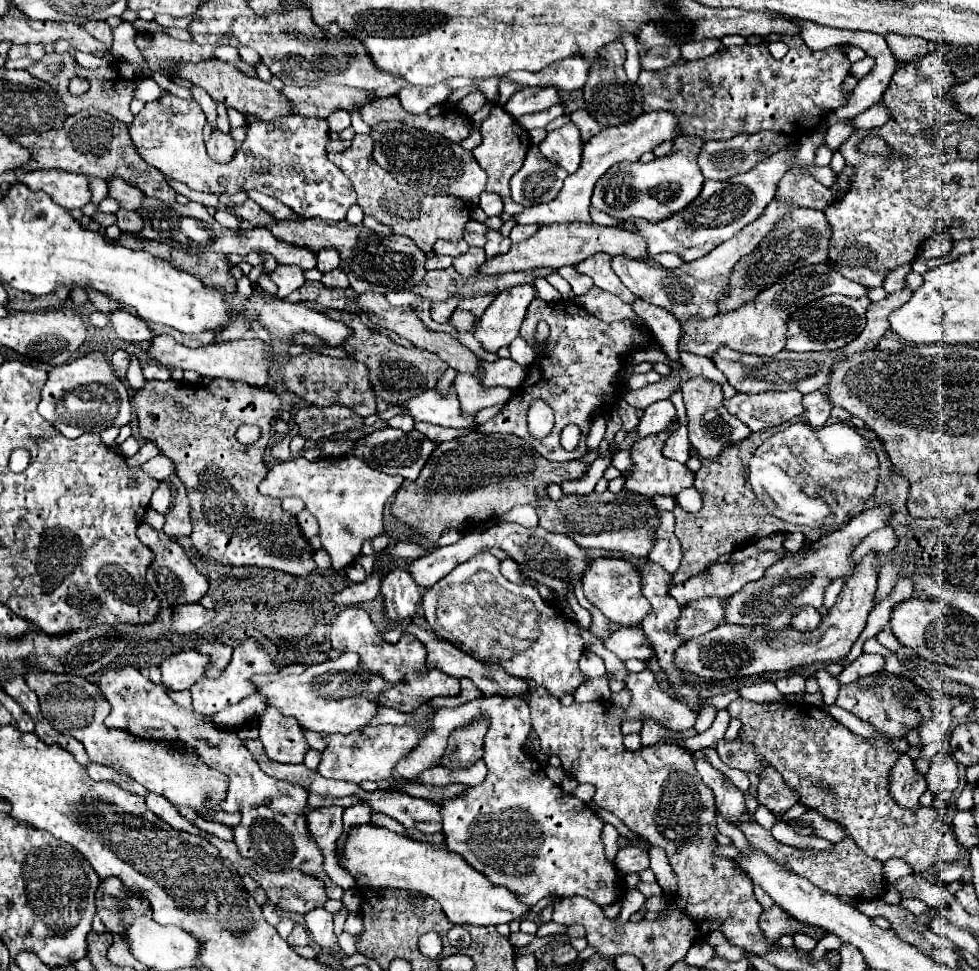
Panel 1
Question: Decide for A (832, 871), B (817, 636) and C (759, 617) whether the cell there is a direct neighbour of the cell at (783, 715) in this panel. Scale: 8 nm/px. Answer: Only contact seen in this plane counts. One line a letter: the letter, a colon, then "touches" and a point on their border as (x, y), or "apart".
A: touches (863, 850)
B: apart
C: apart

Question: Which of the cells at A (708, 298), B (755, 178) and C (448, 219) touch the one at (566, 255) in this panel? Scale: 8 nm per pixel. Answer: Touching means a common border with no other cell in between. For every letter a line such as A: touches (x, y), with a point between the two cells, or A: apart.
A: touches (630, 257)
B: touches (639, 236)
C: apart

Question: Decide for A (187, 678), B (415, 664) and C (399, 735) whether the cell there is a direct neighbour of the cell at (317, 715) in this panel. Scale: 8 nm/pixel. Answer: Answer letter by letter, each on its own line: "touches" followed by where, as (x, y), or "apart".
A: apart
B: touches (373, 674)
C: touches (348, 733)

